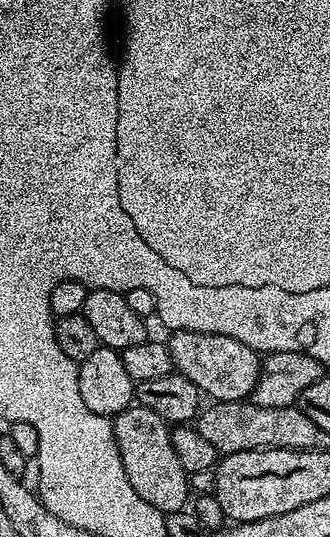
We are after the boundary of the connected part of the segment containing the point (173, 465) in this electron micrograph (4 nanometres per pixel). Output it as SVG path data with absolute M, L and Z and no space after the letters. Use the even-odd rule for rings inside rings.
M135 402L119 416L113 417L112 423L120 458L124 462L124 474L128 474L132 490L136 490L148 506L156 506L156 510L164 514L183 511L187 507L192 480L172 446L172 428L168 421L160 418L156 410L148 410L143 404Z

